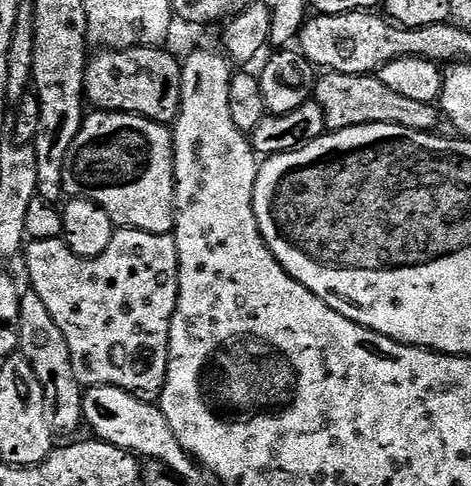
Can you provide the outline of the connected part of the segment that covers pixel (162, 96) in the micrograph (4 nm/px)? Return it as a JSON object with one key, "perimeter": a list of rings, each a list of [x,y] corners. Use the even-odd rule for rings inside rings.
{"perimeter":[[[133,45],[130,49],[104,47],[101,53],[93,52],[84,67],[84,96],[89,106],[100,111],[114,113],[137,113],[140,117],[149,117],[151,121],[171,123],[180,109],[180,66],[164,47]]]}

